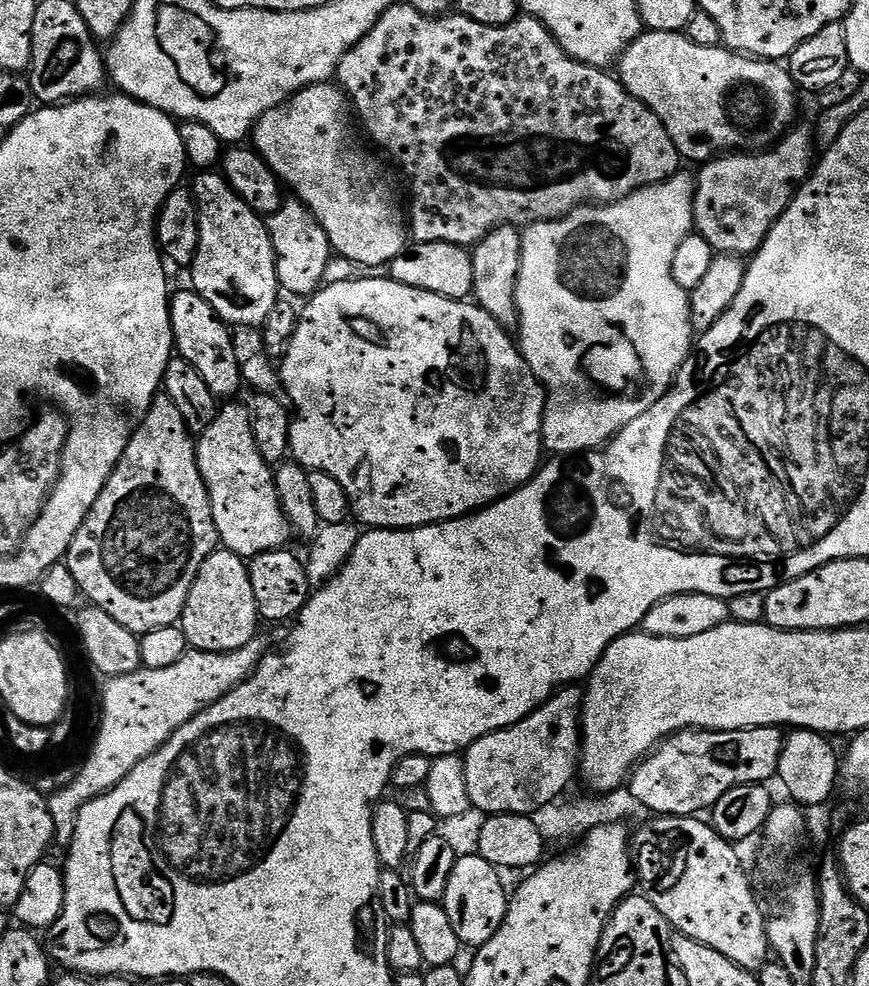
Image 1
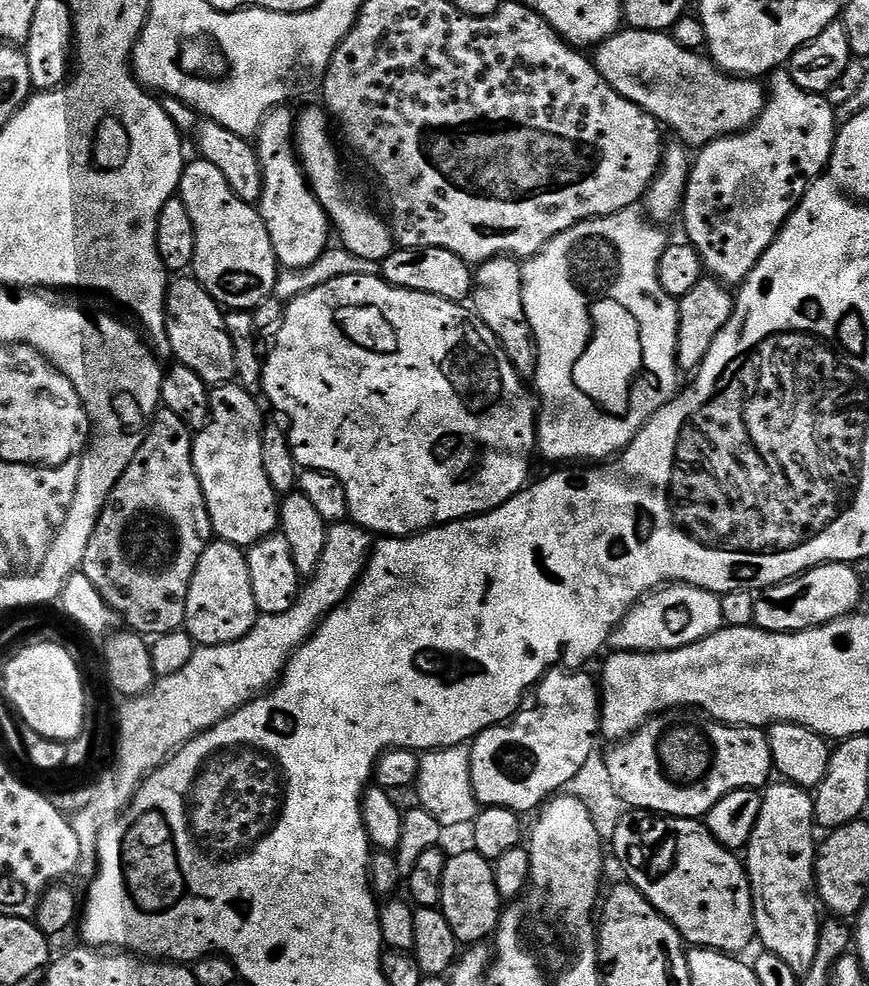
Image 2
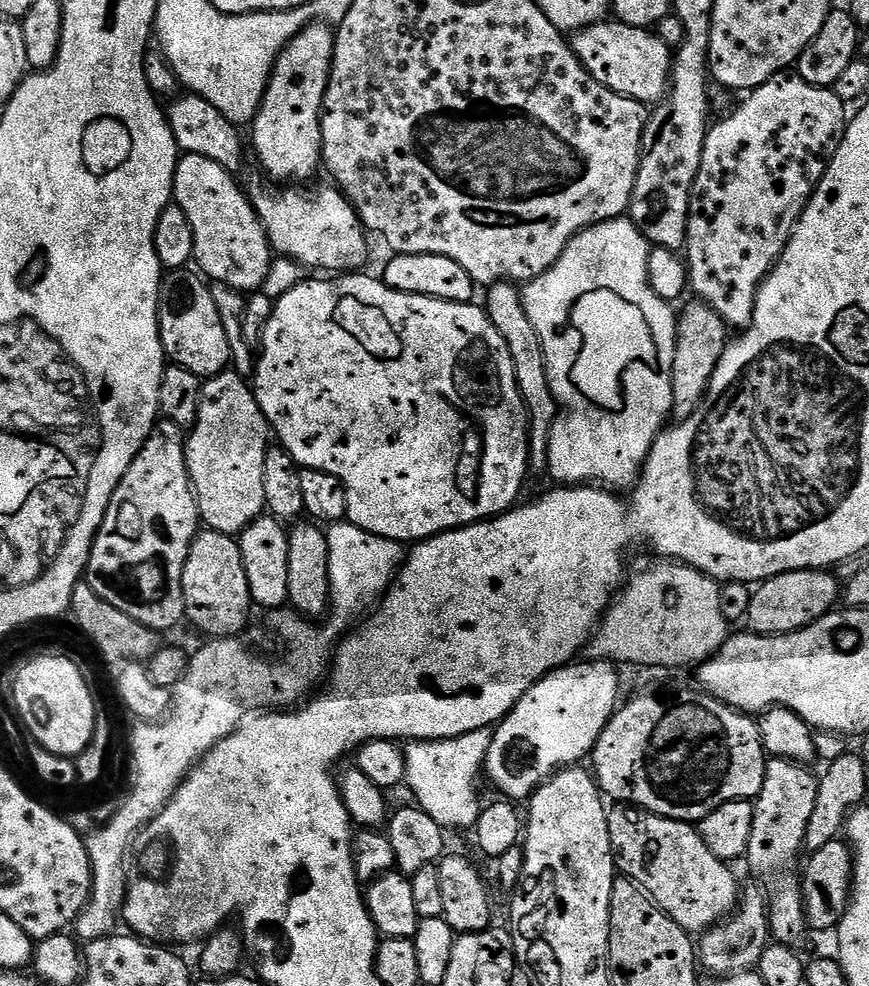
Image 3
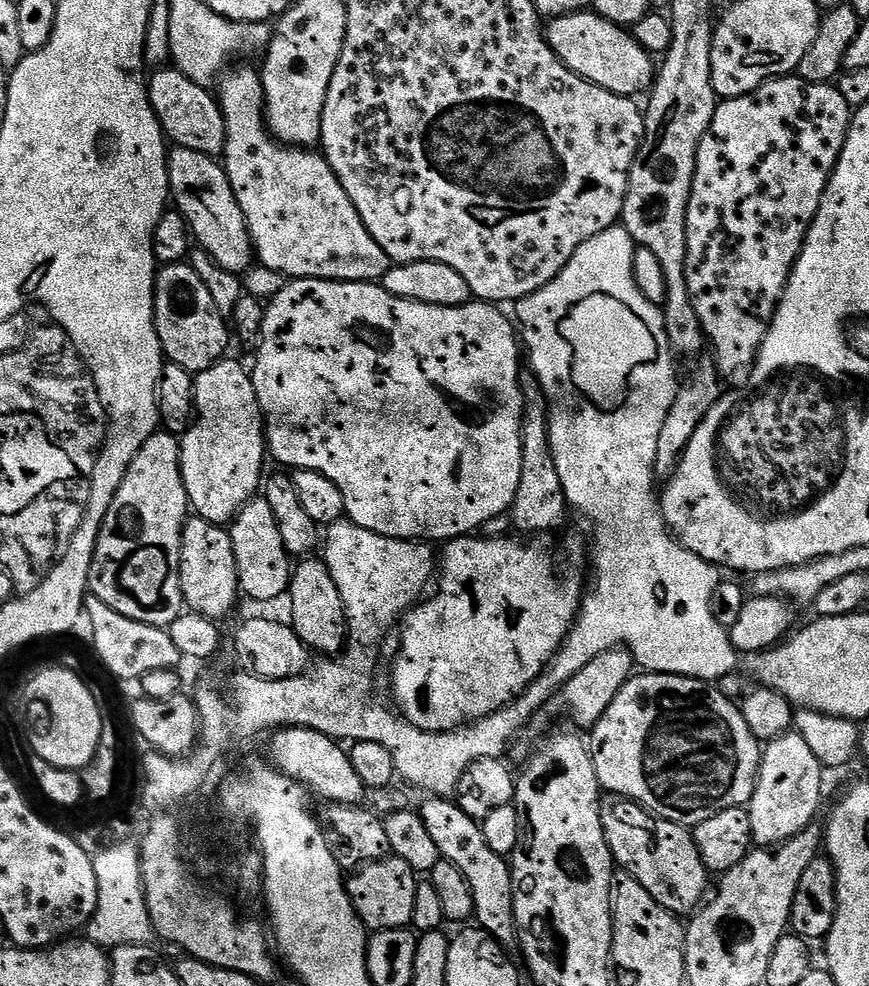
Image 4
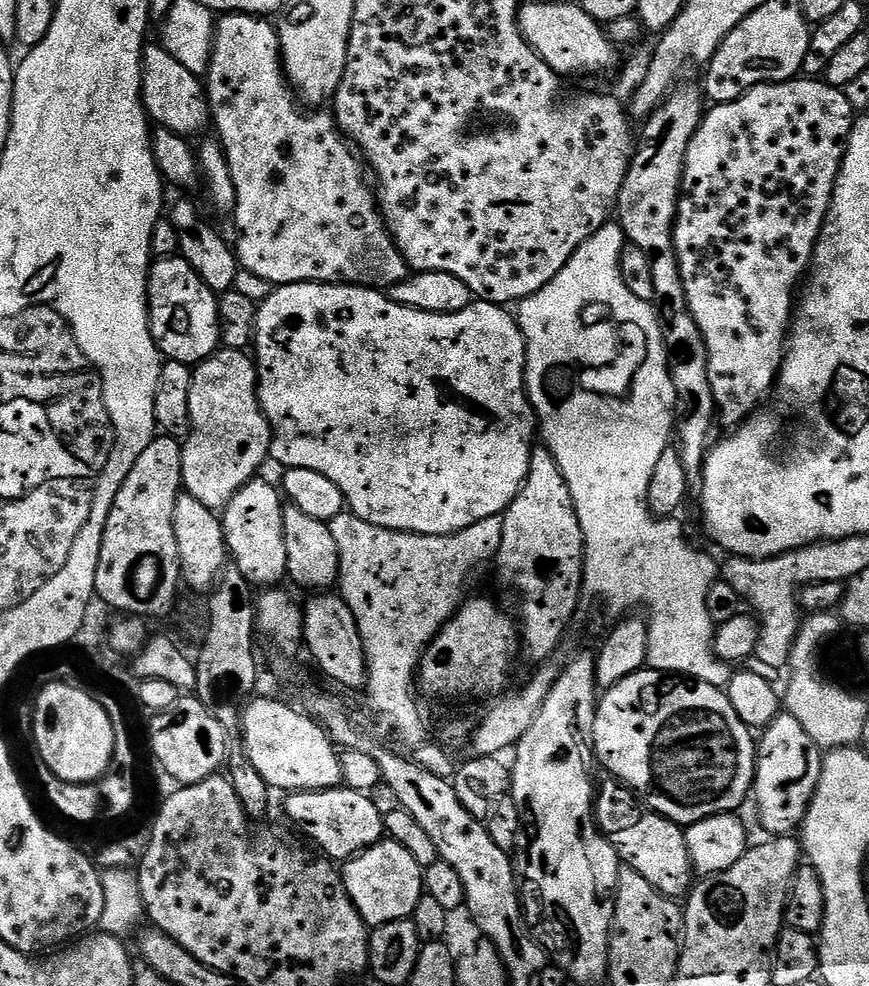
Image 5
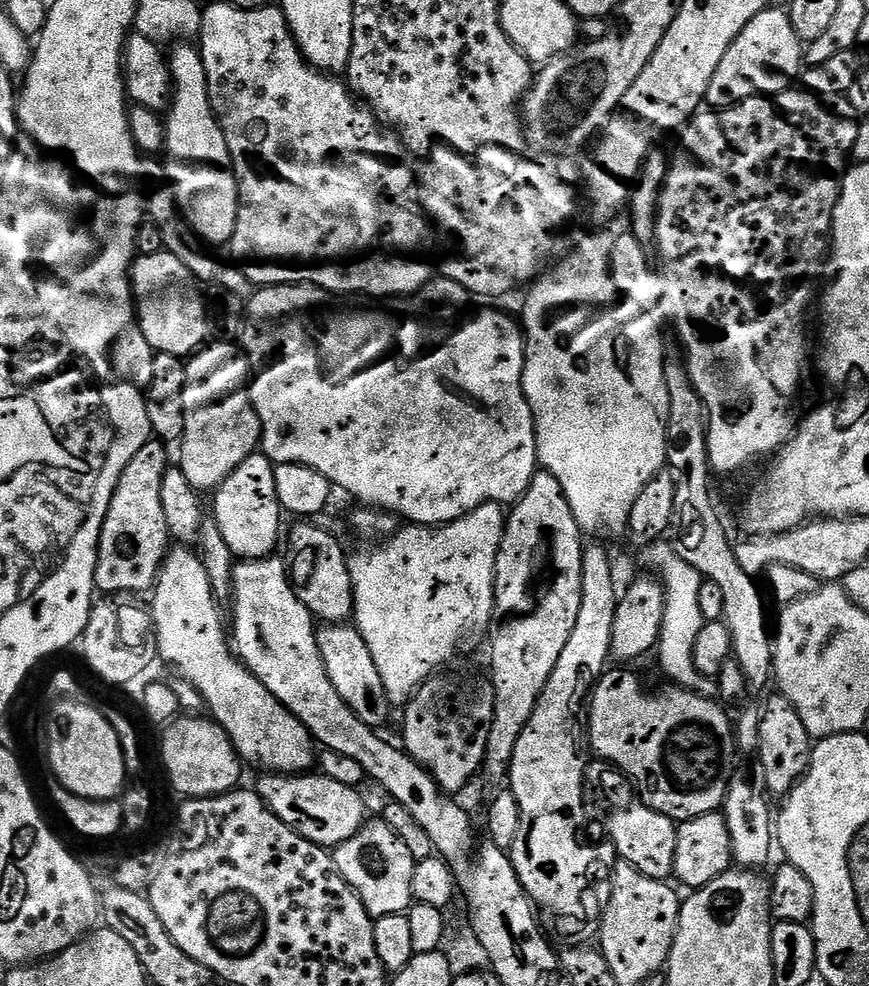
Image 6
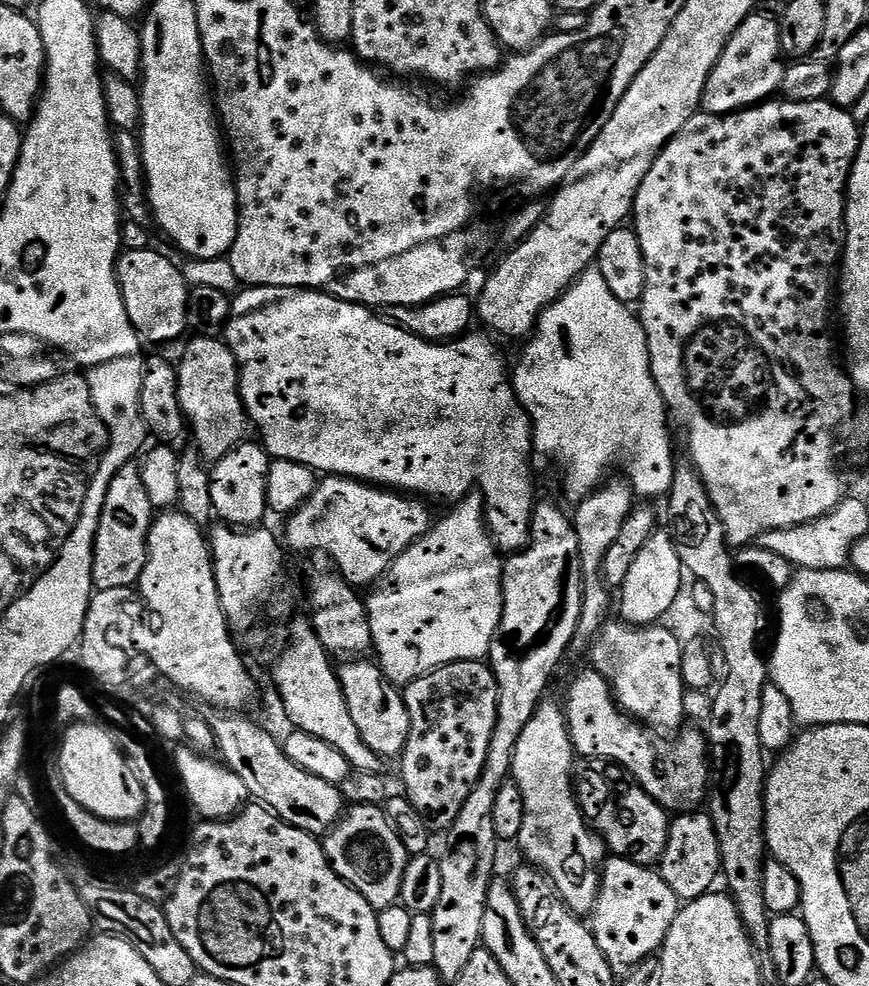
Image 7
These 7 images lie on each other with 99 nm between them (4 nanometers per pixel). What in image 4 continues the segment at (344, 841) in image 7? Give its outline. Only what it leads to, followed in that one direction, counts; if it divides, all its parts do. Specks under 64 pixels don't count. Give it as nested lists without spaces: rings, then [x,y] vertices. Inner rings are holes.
[[[389,854],[382,860],[357,868],[347,877],[346,883],[356,915],[365,928],[372,932],[381,932],[411,925],[418,874],[410,866],[406,866],[402,858]]]

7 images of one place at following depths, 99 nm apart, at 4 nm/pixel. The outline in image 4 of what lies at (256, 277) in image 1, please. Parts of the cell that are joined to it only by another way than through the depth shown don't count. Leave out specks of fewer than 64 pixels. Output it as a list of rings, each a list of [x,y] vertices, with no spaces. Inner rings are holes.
[[[173,147],[168,153],[168,191],[175,211],[181,212],[186,218],[188,229],[192,231],[193,241],[204,248],[210,254],[210,258],[218,262],[218,266],[222,266],[222,270],[243,274],[253,267],[252,235],[246,226],[242,206],[238,206],[238,198],[234,198],[234,186],[230,186],[230,178],[217,157],[198,154],[198,150]]]

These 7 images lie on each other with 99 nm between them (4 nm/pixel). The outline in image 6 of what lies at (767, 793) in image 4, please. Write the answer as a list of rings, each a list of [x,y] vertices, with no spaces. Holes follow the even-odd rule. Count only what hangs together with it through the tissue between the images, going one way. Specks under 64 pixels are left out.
[[[774,694],[762,707],[760,717],[760,750],[762,774],[766,774],[766,786],[773,797],[783,798],[803,778],[812,761],[814,739],[807,732],[805,723],[798,716],[794,703],[781,694]]]

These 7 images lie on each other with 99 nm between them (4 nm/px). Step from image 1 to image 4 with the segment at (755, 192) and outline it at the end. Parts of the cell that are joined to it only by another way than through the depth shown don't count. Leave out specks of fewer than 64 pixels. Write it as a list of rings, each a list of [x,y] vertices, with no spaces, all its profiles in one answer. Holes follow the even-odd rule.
[[[796,74],[767,80],[761,88],[756,88],[753,92],[736,96],[733,100],[721,99],[716,105],[714,118],[698,146],[696,173],[686,210],[686,286],[690,290],[694,310],[698,310],[698,318],[704,327],[707,343],[712,343],[712,352],[716,355],[714,363],[720,369],[721,377],[728,378],[735,372],[743,373],[751,369],[756,355],[760,352],[764,336],[768,333],[768,326],[772,323],[772,316],[784,296],[784,288],[788,284],[792,268],[796,265],[796,259],[800,256],[806,234],[818,214],[818,206],[822,202],[828,179],[831,178],[834,166],[844,149],[848,127],[852,125],[853,111],[846,98],[842,98],[839,87],[831,83],[809,84]]]

